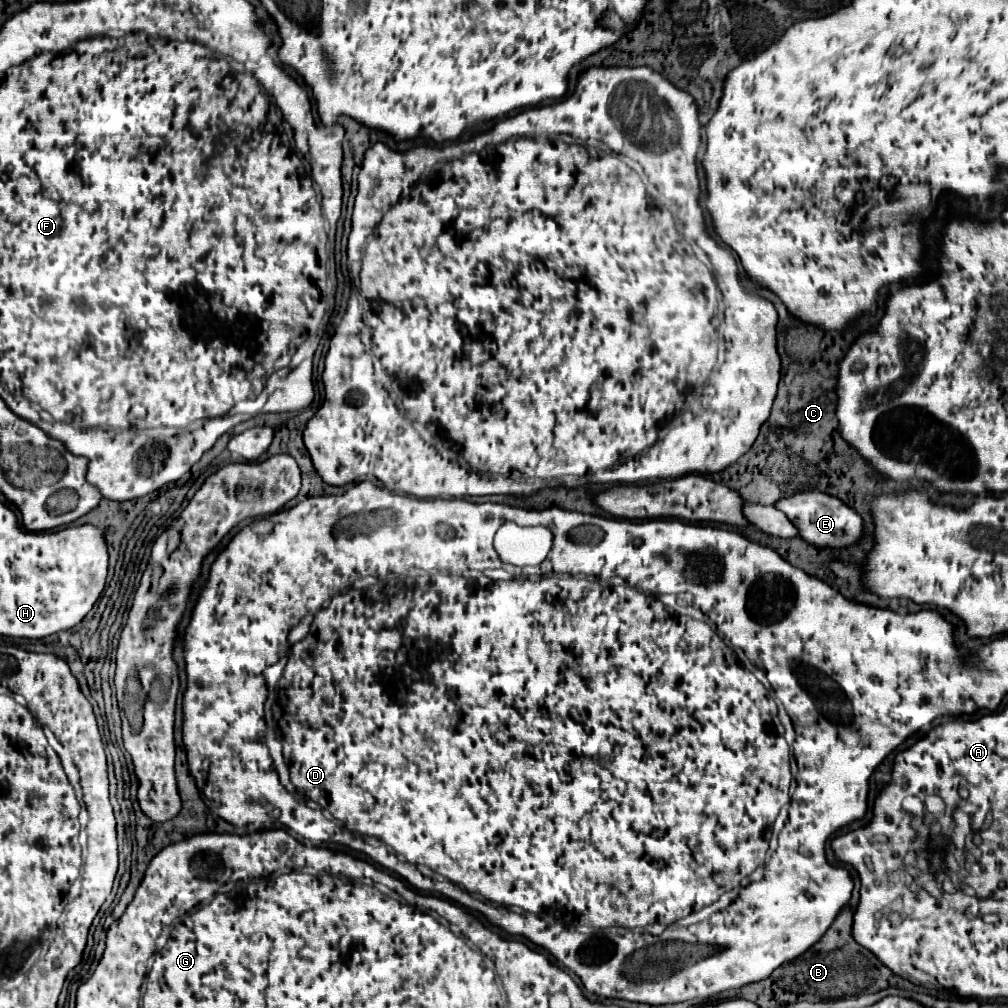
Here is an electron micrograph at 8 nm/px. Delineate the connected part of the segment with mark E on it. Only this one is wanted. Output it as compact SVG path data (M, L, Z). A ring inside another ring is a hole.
M798 492L792 496L780 498L774 504L774 508L784 512L788 516L788 520L792 520L792 524L796 526L800 536L804 540L808 540L808 544L818 546L818 548L850 546L850 544L858 542L858 538L862 536L862 518L852 508L848 508L844 502L840 502L838 498L824 494L824 492Z

